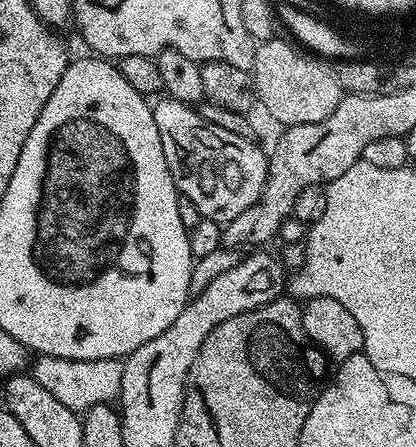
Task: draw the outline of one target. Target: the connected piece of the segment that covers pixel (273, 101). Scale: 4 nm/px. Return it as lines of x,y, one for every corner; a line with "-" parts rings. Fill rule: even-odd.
279,37
257,44
252,76
257,102
262,102
267,113
286,127
324,121
324,117
328,117
328,113
340,105
344,94
334,67
325,58
301,46
293,47

